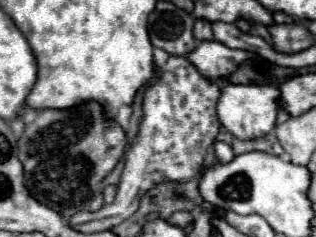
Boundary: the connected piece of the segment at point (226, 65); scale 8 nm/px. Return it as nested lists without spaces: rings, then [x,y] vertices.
[[[200,41],[198,47],[188,55],[188,59],[198,67],[198,71],[214,81],[230,75],[238,69],[242,61],[250,57],[248,51],[230,49],[220,41]]]

